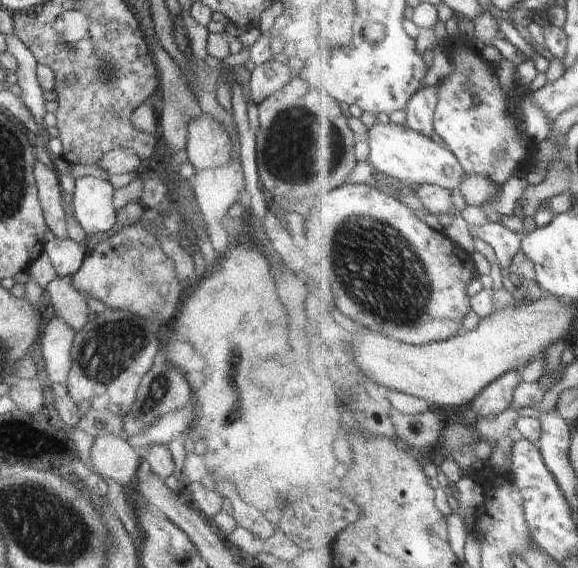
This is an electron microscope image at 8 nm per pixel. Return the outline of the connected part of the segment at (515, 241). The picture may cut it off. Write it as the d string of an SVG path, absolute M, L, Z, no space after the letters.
M490 222L484 226L475 227L474 234L495 249L502 265L502 273L505 276L511 275L511 264L515 256L522 251L524 235L521 232L513 232L501 222Z

